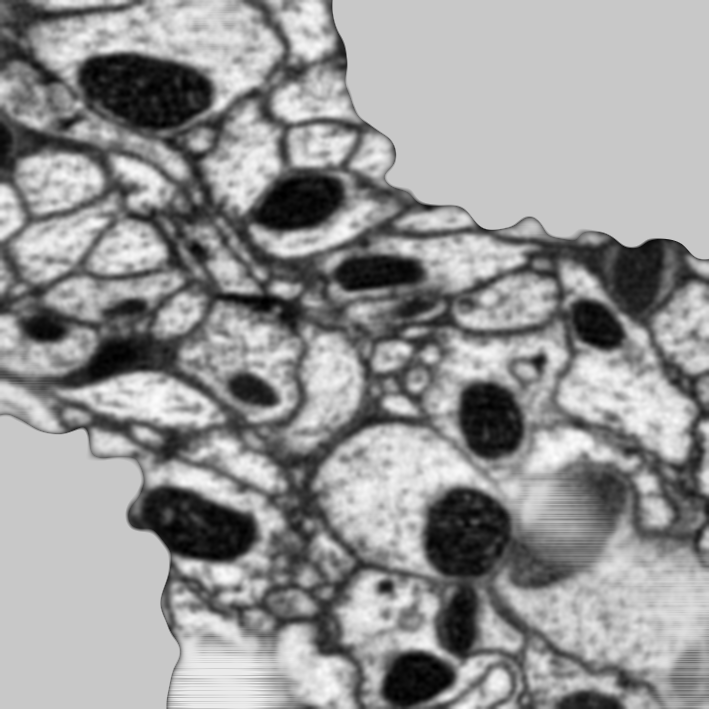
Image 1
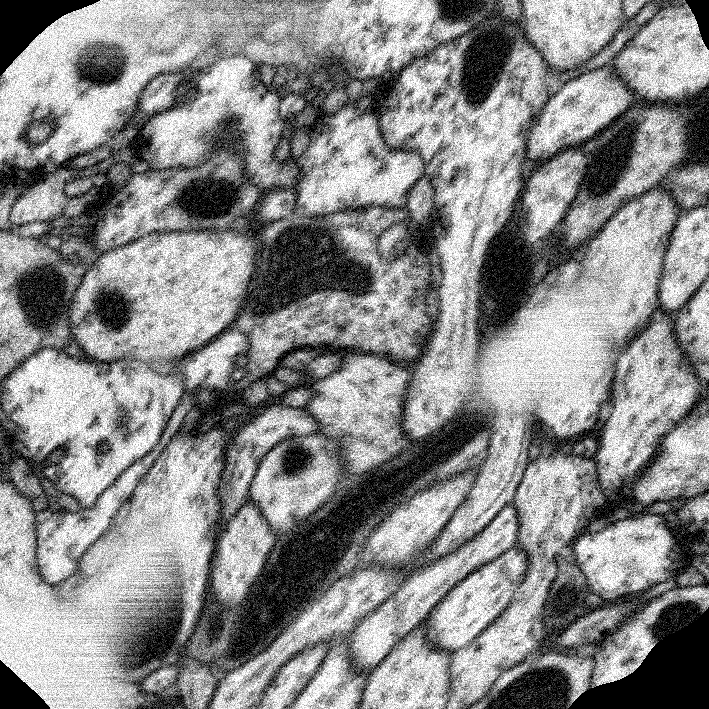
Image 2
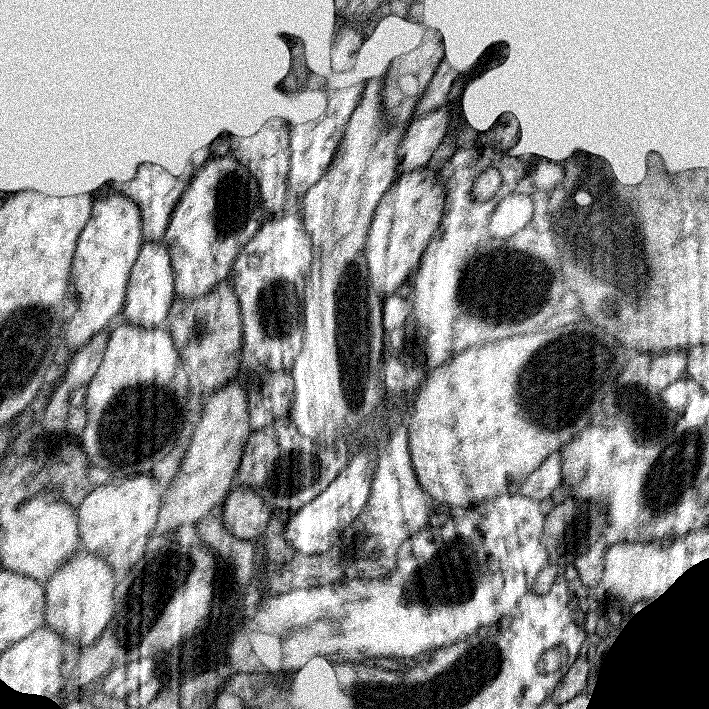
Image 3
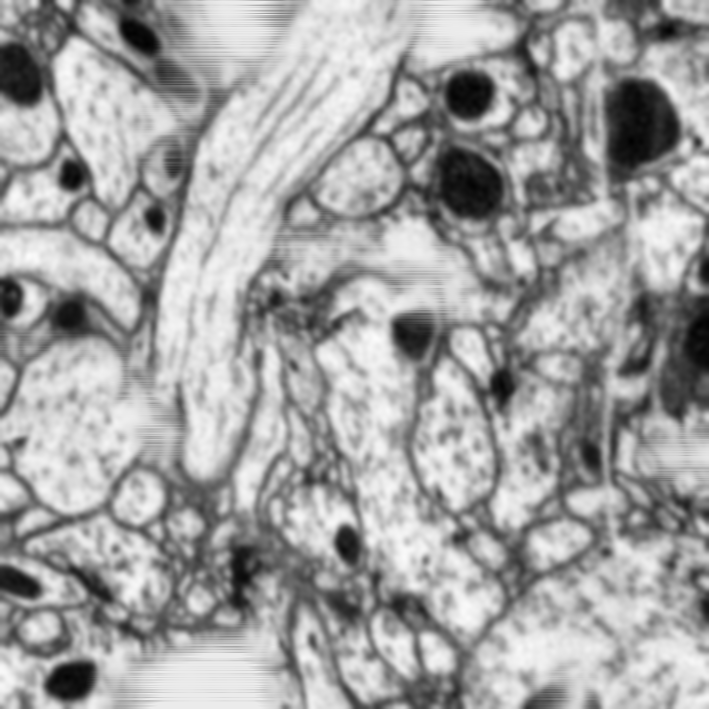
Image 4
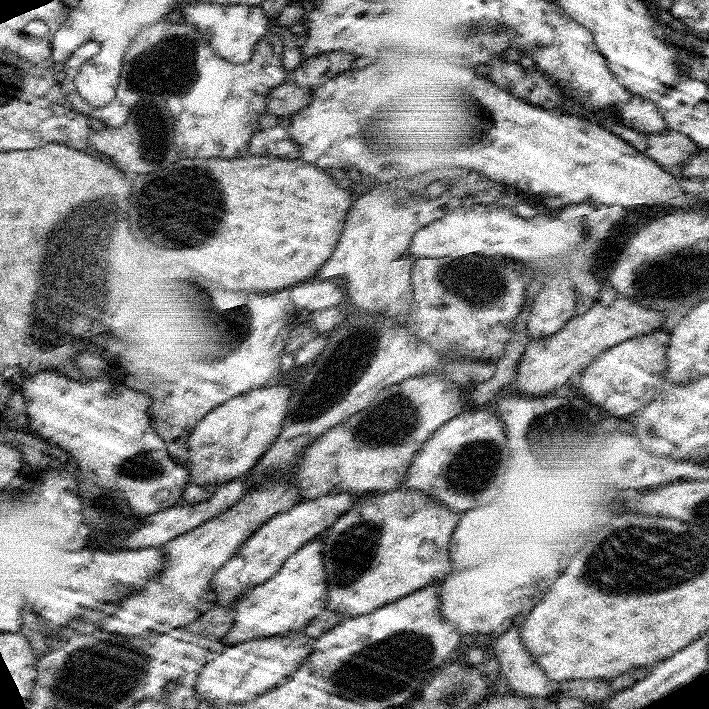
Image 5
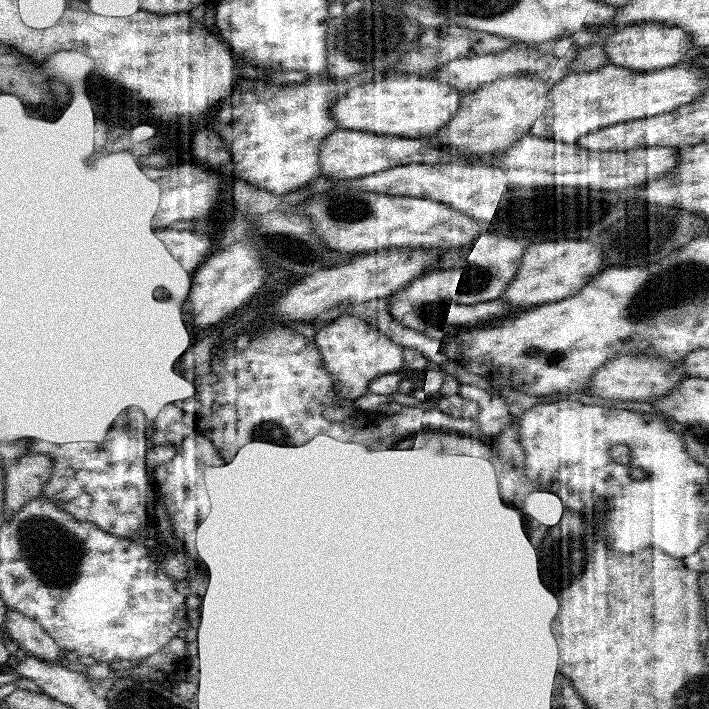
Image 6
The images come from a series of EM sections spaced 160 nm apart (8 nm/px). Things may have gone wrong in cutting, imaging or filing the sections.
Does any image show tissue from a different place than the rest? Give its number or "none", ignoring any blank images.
4

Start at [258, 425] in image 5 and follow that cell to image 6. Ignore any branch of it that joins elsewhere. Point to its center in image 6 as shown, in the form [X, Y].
[550, 272]

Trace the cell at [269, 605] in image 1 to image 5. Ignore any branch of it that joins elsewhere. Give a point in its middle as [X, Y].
[285, 99]

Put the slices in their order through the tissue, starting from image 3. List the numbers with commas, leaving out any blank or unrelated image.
3, 5, 1, 6, 2

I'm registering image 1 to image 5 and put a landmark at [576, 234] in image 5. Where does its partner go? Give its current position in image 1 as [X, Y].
[125, 394]

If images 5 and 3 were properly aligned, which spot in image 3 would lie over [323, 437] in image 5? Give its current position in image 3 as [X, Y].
[325, 257]

